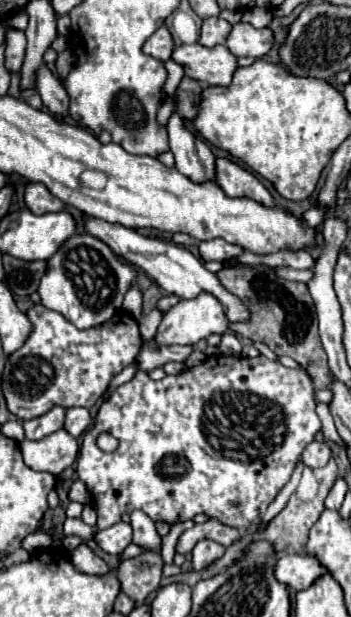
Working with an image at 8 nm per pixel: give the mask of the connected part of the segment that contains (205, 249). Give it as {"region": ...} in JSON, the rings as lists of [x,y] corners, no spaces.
{"region":[[[210,239],[210,241],[202,241],[198,245],[198,251],[200,251],[200,257],[204,261],[228,261],[236,255],[242,253],[242,249],[238,245],[232,245],[232,243],[226,243],[224,239]]]}

